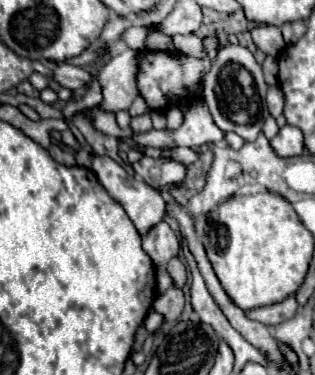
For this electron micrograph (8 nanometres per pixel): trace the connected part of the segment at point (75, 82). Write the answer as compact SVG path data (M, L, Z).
M60 62L60 64L56 64L56 68L54 68L54 80L56 80L60 86L64 86L64 88L78 90L80 86L92 84L94 78L92 78L92 76L88 74L88 70L84 70L84 68L78 68L78 66Z

